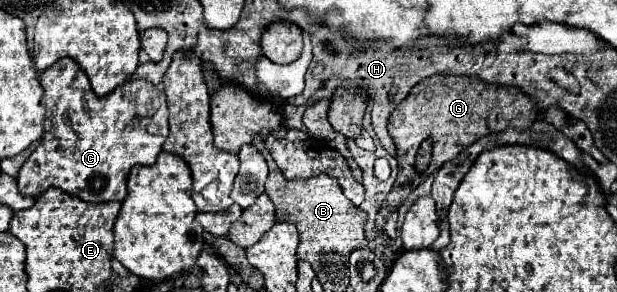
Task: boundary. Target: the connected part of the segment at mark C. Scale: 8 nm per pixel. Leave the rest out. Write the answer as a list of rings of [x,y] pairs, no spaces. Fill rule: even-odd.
[[[65,57],[55,61],[51,67],[47,67],[41,73],[41,87],[45,91],[43,95],[43,107],[45,107],[45,135],[39,143],[39,147],[29,155],[25,165],[21,167],[17,175],[17,185],[23,195],[37,197],[39,193],[47,191],[49,187],[59,187],[71,195],[77,195],[81,201],[87,203],[105,203],[105,201],[123,201],[127,195],[127,175],[133,165],[153,165],[157,155],[161,153],[161,147],[167,139],[169,127],[167,127],[167,103],[165,95],[161,93],[161,107],[151,117],[141,117],[139,125],[133,125],[131,121],[137,117],[135,113],[135,93],[131,91],[131,83],[119,85],[117,91],[105,97],[97,97],[91,93],[91,83],[85,75],[85,71],[79,67],[77,61]]]

